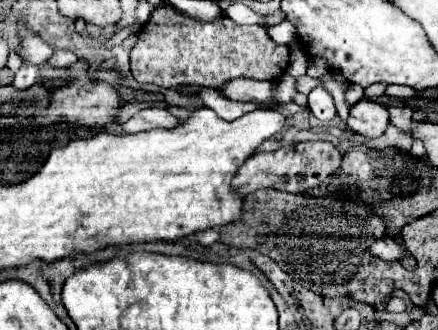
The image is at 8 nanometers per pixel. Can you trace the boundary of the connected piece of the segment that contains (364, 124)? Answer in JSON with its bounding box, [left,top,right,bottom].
[348,100,388,138]

